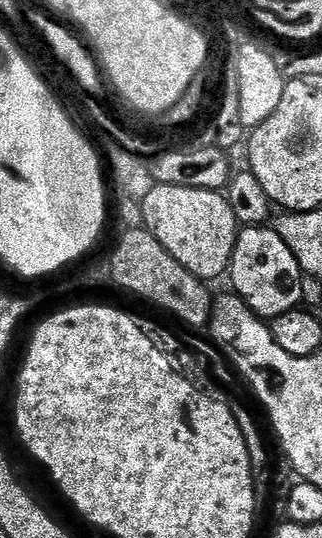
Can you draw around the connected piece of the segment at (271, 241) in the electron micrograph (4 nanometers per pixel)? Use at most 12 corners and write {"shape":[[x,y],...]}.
{"shape":[[269,225],[244,226],[233,293],[263,320],[299,309],[304,275]]}

